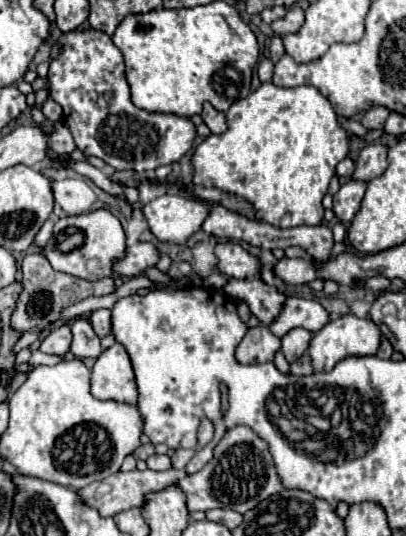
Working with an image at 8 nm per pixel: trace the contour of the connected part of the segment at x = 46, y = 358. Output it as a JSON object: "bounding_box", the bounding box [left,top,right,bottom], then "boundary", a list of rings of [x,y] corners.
{"bounding_box":[27,351,61,367],"boundary":[[[33,351],[27,363],[29,363],[29,367],[37,367],[37,365],[55,365],[55,363],[59,363],[59,361],[61,361],[61,357],[45,355],[45,353],[41,353],[41,351]]]}

